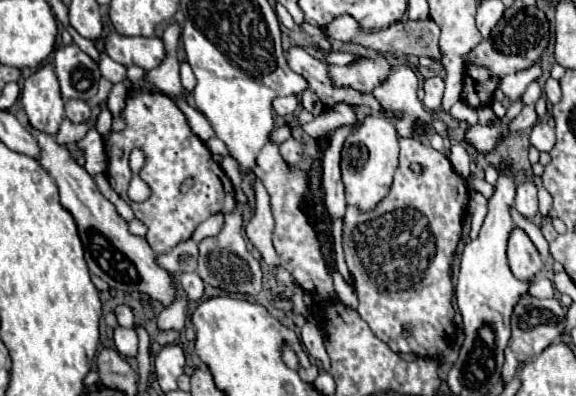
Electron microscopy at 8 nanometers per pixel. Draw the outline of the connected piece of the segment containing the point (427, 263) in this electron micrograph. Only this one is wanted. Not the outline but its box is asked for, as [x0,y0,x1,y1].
[343,138,469,358]

